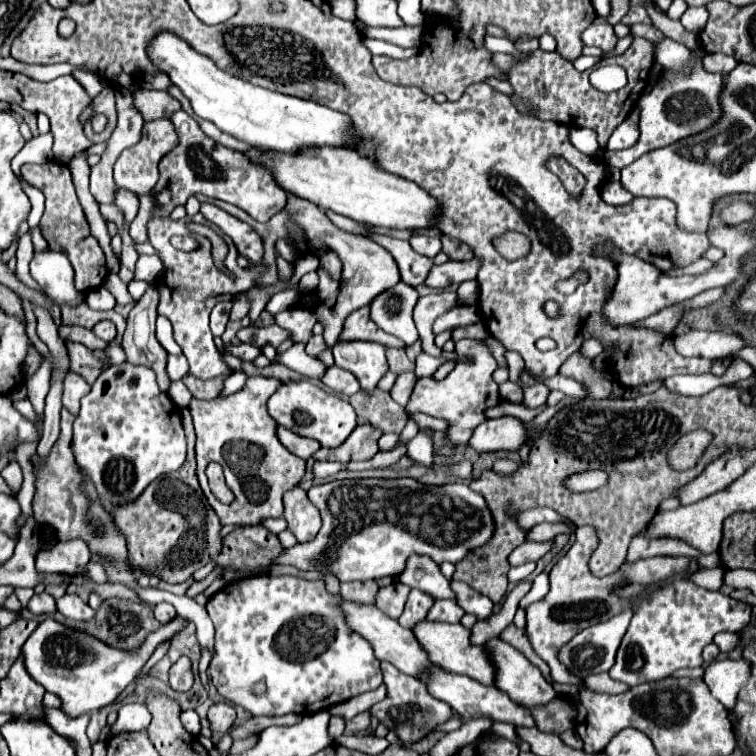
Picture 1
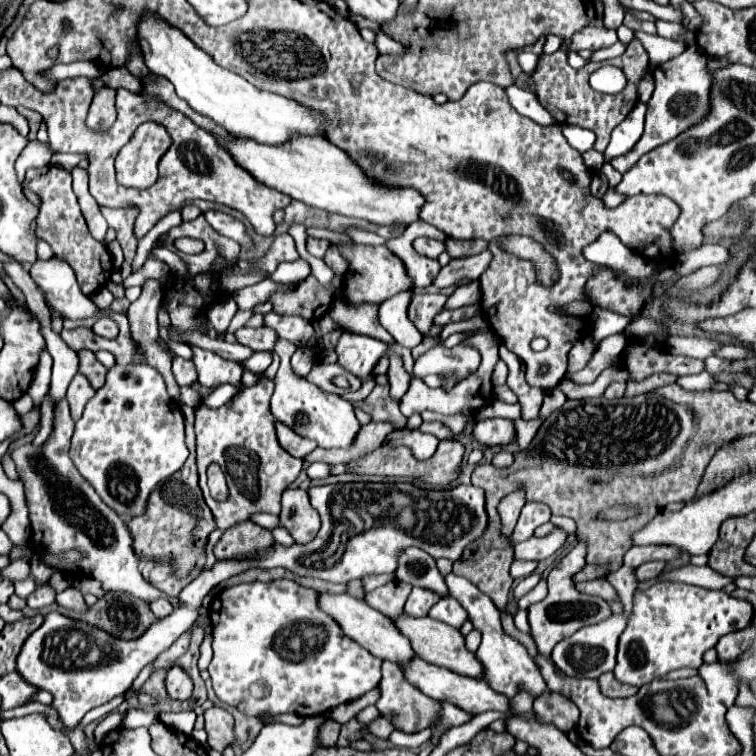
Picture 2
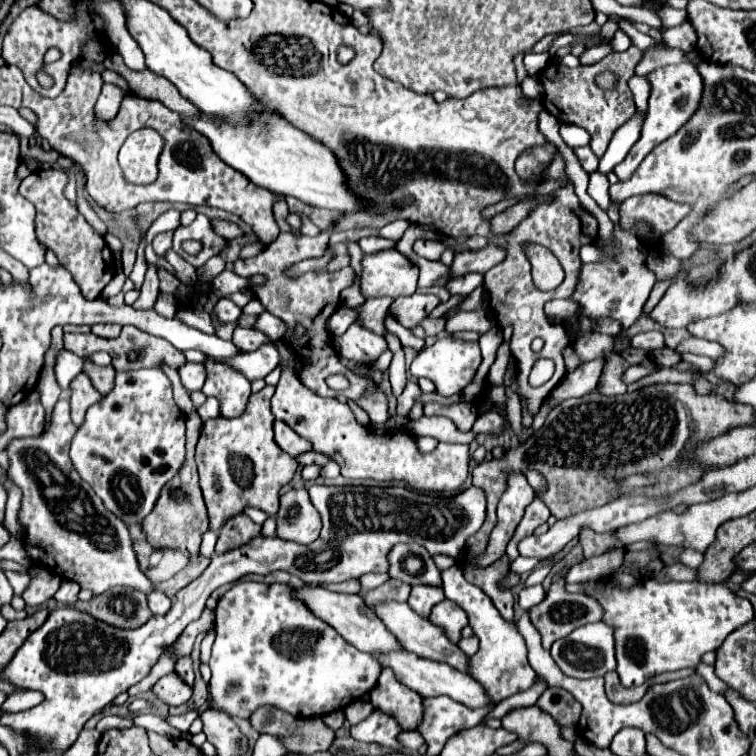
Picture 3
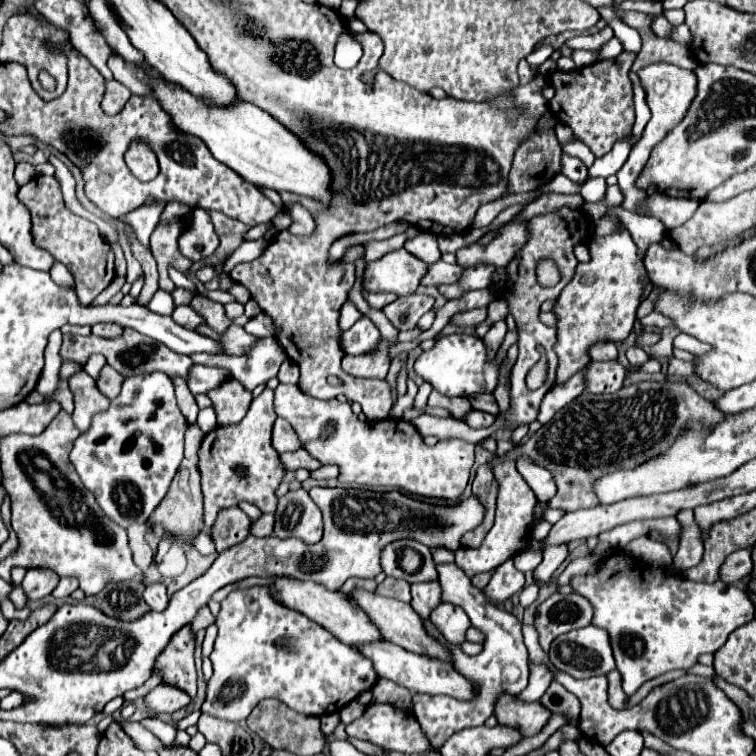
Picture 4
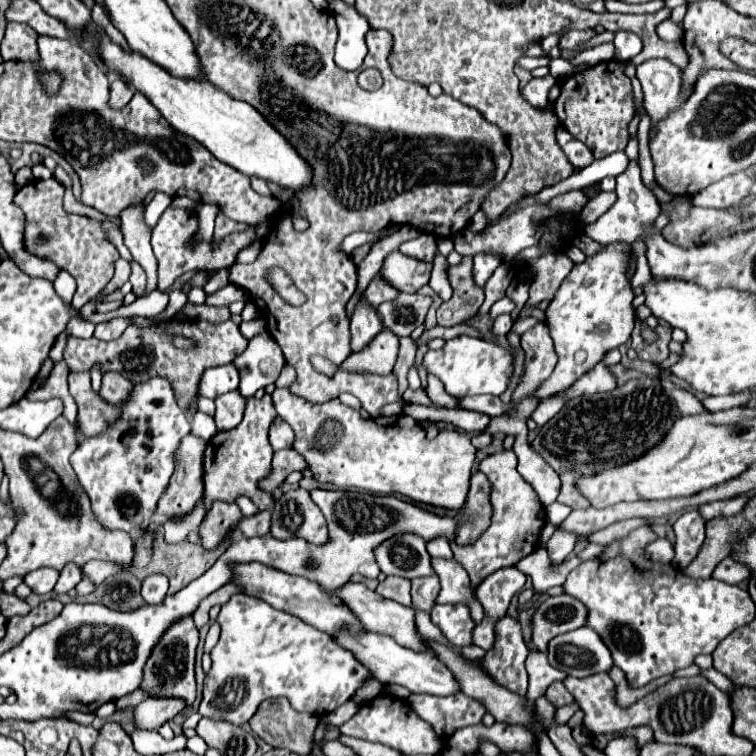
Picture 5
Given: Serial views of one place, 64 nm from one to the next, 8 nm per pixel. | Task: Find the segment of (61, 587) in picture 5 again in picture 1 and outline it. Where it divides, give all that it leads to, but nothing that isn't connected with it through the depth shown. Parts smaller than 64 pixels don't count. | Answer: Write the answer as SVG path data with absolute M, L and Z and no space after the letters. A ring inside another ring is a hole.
M64 594L62 598L56 600L56 606L58 606L58 610L60 610L66 618L70 618L70 620L74 620L74 622L92 620L94 614L96 614L96 612L94 612L86 602L82 602L76 594Z

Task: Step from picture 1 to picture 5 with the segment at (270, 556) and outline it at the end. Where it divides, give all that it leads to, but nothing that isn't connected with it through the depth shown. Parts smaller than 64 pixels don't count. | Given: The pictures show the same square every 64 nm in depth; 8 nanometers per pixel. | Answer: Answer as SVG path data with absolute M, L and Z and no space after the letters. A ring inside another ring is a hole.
M224 502L214 504L212 512L208 512L206 520L202 522L202 530L200 530L204 548L208 550L218 548L226 540L228 532L240 526L242 518L244 516L236 504L224 504Z

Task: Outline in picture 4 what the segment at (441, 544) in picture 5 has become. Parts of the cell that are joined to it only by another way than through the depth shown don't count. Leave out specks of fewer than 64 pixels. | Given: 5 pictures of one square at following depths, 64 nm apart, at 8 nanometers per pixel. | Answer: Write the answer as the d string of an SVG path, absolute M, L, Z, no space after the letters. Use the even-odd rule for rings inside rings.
M434 548L432 558L436 564L452 564L454 562L454 552L448 552L446 548Z

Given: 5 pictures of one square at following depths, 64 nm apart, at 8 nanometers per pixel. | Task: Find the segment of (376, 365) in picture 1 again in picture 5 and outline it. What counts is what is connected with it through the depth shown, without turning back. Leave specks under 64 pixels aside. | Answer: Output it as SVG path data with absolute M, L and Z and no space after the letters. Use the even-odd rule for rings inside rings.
M364 300L358 302L352 322L350 322L350 348L352 352L360 352L366 348L378 334L382 332L382 324L376 316L376 310L368 306Z

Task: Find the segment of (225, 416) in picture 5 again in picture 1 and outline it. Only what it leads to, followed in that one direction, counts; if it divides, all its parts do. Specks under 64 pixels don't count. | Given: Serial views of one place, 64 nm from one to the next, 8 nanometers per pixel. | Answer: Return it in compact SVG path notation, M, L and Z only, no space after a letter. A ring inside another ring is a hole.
M196 214L196 216L188 216L188 218L182 218L182 220L170 220L170 216L154 216L150 220L150 242L154 242L154 250L158 254L158 258L164 262L164 276L160 278L160 282L156 284L158 290L166 288L166 286L172 286L172 292L168 294L170 298L160 298L160 304L158 304L158 314L160 316L166 316L172 326L174 326L174 338L178 342L178 346L182 348L182 354L186 356L188 364L190 364L190 374L194 374L196 378L200 380L208 380L208 378L214 378L214 376L222 376L222 374L228 374L230 368L220 360L218 352L216 352L216 346L214 346L214 340L212 340L212 334L210 334L210 326L208 326L208 316L212 312L212 308L218 304L218 302L224 302L224 300L232 300L234 296L238 296L240 292L252 288L258 284L258 276L262 276L266 272L266 264L258 264L254 268L240 268L236 264L236 248L232 244L232 240L228 240L228 236L222 236L222 240L228 244L228 256L226 256L226 268L236 272L236 282L230 280L228 276L224 276L212 262L212 254L210 254L210 240L204 238L204 236L196 236L200 248L198 250L192 250L192 252L180 252L176 250L172 244L170 244L170 238L174 234L188 234L186 230L186 222L200 222L200 224L206 224L204 216Z

